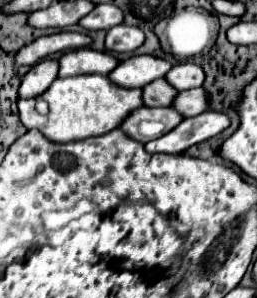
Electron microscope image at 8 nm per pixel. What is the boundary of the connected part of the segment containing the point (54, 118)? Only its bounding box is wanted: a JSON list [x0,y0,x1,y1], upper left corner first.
[19,75,143,143]

